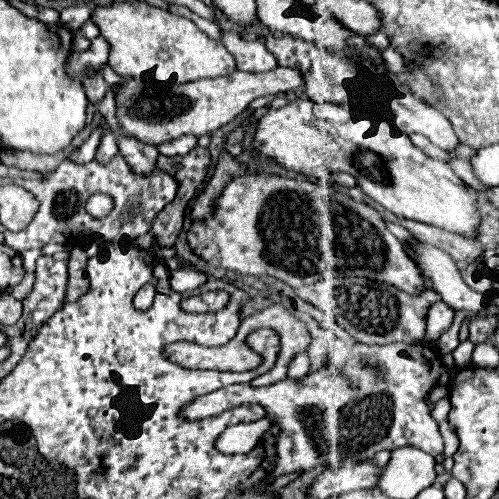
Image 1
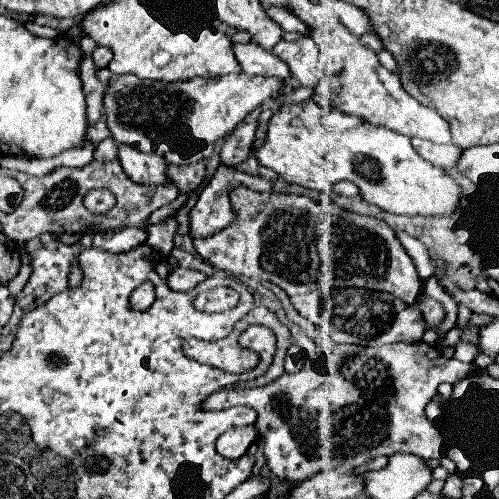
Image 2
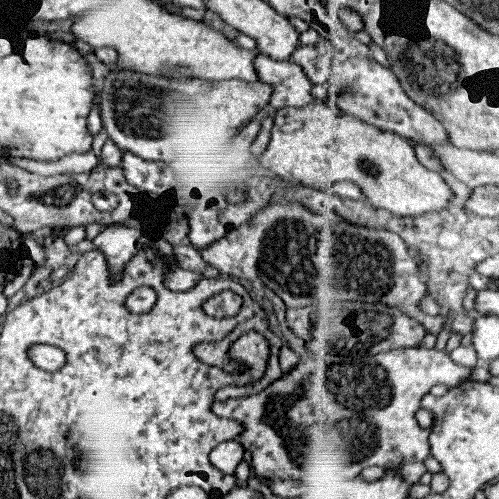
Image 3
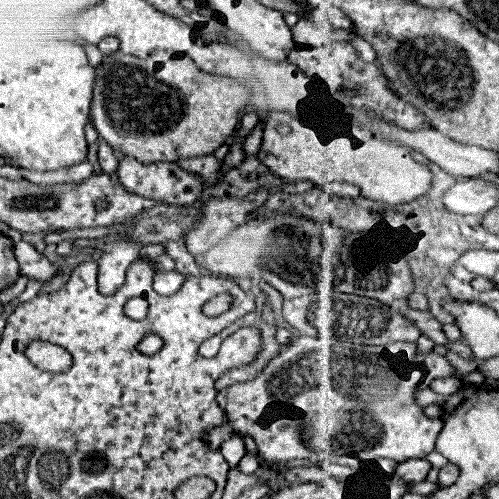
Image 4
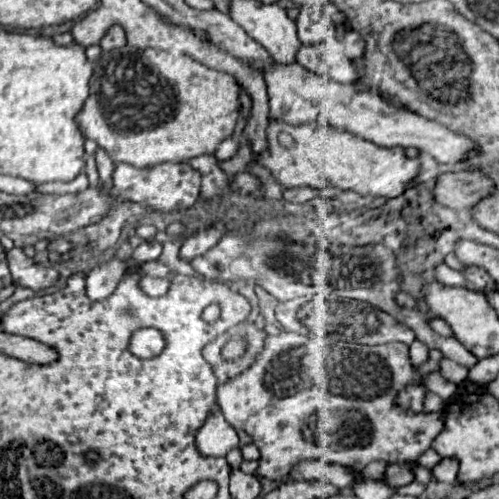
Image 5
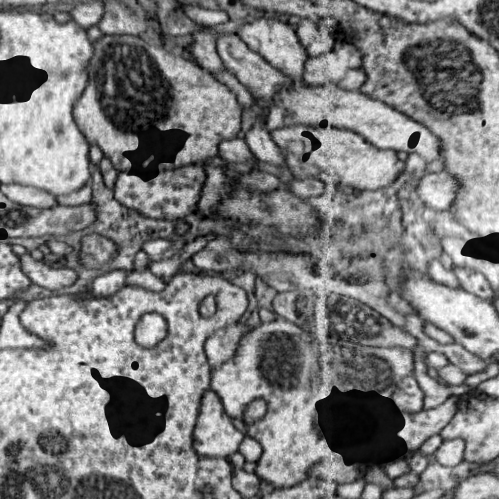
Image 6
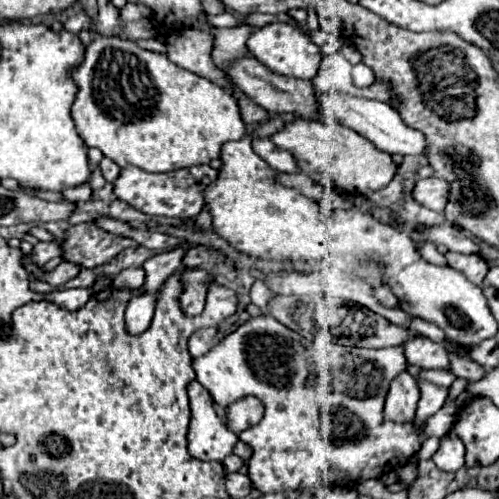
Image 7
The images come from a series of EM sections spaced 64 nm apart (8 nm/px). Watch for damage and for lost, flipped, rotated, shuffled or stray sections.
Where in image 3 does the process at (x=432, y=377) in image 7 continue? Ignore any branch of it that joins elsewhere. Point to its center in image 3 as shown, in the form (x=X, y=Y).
(x=465, y=356)

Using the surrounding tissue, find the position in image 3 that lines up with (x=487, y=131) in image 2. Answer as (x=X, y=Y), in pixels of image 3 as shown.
(x=489, y=135)

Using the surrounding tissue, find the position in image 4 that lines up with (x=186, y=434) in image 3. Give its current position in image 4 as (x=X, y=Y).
(x=192, y=428)

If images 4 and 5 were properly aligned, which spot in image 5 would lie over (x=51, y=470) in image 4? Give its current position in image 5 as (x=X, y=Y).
(x=45, y=462)

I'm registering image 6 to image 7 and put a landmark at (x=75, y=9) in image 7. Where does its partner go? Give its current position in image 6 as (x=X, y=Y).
(x=78, y=0)

